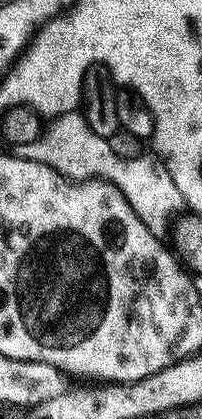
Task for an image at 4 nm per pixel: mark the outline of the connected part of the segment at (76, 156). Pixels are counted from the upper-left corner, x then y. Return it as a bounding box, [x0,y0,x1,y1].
[20,110,184,234]

